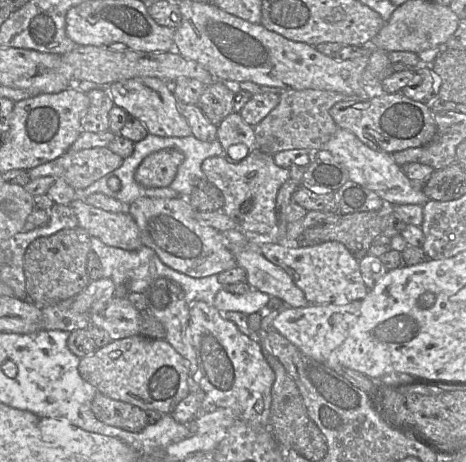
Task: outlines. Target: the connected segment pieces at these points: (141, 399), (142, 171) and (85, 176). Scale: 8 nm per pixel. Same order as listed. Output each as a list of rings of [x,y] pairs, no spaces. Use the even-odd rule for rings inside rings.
[[[141,335],[112,340],[106,346],[80,359],[80,376],[103,395],[137,406],[144,411],[156,410],[170,415],[190,393],[187,364],[165,339]]]
[[[172,148],[153,152],[137,168],[135,181],[144,188],[169,187],[183,161],[183,153]]]
[[[108,147],[79,151],[68,150],[62,156],[28,170],[30,180],[58,177],[75,190],[83,190],[103,176],[118,169],[123,158]]]

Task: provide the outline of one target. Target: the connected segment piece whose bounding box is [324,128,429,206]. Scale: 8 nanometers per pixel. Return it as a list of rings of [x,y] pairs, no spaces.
[[[339,128],[324,145],[324,150],[330,152],[344,166],[349,180],[374,191],[389,206],[398,204],[424,205],[429,200],[422,187],[411,182],[391,154],[371,149],[346,129]]]

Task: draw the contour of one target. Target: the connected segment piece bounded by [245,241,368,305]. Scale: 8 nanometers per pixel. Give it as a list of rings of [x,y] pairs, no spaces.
[[[248,241],[245,250],[260,253],[271,263],[281,267],[311,305],[346,305],[364,299],[368,293],[359,261],[341,242],[327,241],[314,246],[297,247],[294,244],[257,244]]]

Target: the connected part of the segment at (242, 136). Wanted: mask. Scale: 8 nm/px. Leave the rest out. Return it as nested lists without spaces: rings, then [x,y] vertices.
[[[236,112],[230,113],[217,125],[217,139],[226,158],[231,145],[244,144],[250,150],[256,147],[254,128],[246,124]]]

